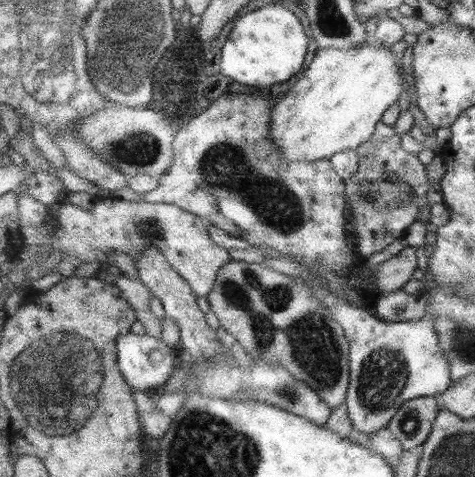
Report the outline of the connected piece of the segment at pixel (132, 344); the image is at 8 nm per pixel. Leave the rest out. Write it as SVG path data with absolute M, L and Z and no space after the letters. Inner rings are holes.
M129 332L117 339L117 346L117 362L129 386L141 391L155 388L160 392L164 388L175 369L175 352L161 337L149 336L145 332L143 334Z

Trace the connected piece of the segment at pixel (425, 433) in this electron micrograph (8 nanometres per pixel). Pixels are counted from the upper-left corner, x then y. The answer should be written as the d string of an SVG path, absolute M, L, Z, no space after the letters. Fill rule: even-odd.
M426 396L408 400L389 422L388 427L401 441L401 446L409 450L423 446L429 438L440 414L440 397Z

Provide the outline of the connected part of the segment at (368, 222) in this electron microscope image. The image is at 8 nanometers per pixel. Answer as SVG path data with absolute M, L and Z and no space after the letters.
M379 123L376 126L376 131L373 133L371 139L364 142L359 148L359 157L361 157L360 170L354 176L354 178L345 179L345 198L349 202L351 207L351 214L353 216L353 226L351 230L355 232L355 244L356 249L359 255L364 257L373 256L373 254L377 254L377 252L381 252L381 250L385 250L387 246L389 246L392 242L395 242L398 238L404 238L406 236L407 228L413 224L413 222L417 221L417 216L419 216L419 210L423 210L423 208L427 208L427 206L431 206L431 202L429 202L429 192L431 192L431 188L435 188L435 186L431 186L431 182L429 182L429 174L427 174L427 166L419 160L415 153L409 153L403 146L401 146L401 136L397 134L397 128L394 125L387 125L384 123Z

